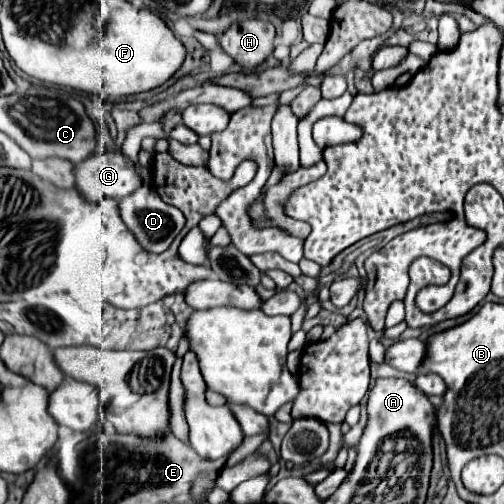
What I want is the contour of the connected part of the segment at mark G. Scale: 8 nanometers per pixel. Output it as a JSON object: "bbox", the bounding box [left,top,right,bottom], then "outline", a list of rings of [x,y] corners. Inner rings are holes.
{"bbox":[75,151,141,203],"outline":[[[103,151],[75,165],[75,189],[91,203],[101,197],[121,199],[141,185],[133,163],[117,151]]]}

